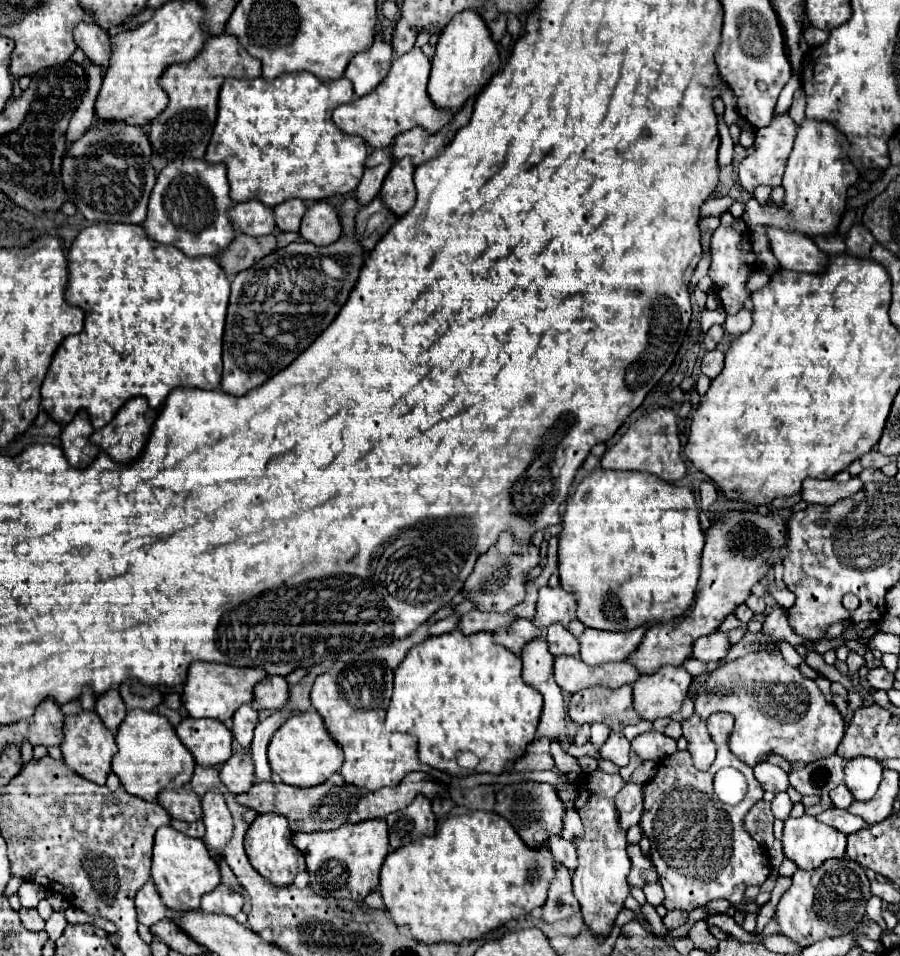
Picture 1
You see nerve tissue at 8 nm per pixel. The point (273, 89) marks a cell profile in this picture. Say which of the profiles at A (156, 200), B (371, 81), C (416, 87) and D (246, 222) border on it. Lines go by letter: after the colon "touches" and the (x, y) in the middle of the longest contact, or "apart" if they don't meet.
A: touches (226, 176)
B: touches (352, 85)
C: touches (342, 129)
D: touches (256, 199)

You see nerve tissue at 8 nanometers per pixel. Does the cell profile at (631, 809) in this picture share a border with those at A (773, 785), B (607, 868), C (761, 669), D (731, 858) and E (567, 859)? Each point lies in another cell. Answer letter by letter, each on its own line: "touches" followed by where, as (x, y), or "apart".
A: apart
B: touches (617, 808)
C: apart
D: touches (643, 804)
E: apart

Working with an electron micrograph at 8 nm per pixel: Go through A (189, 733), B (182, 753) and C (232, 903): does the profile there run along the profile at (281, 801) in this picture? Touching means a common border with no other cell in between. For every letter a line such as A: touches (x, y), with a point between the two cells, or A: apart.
A: apart
B: apart
C: apart

